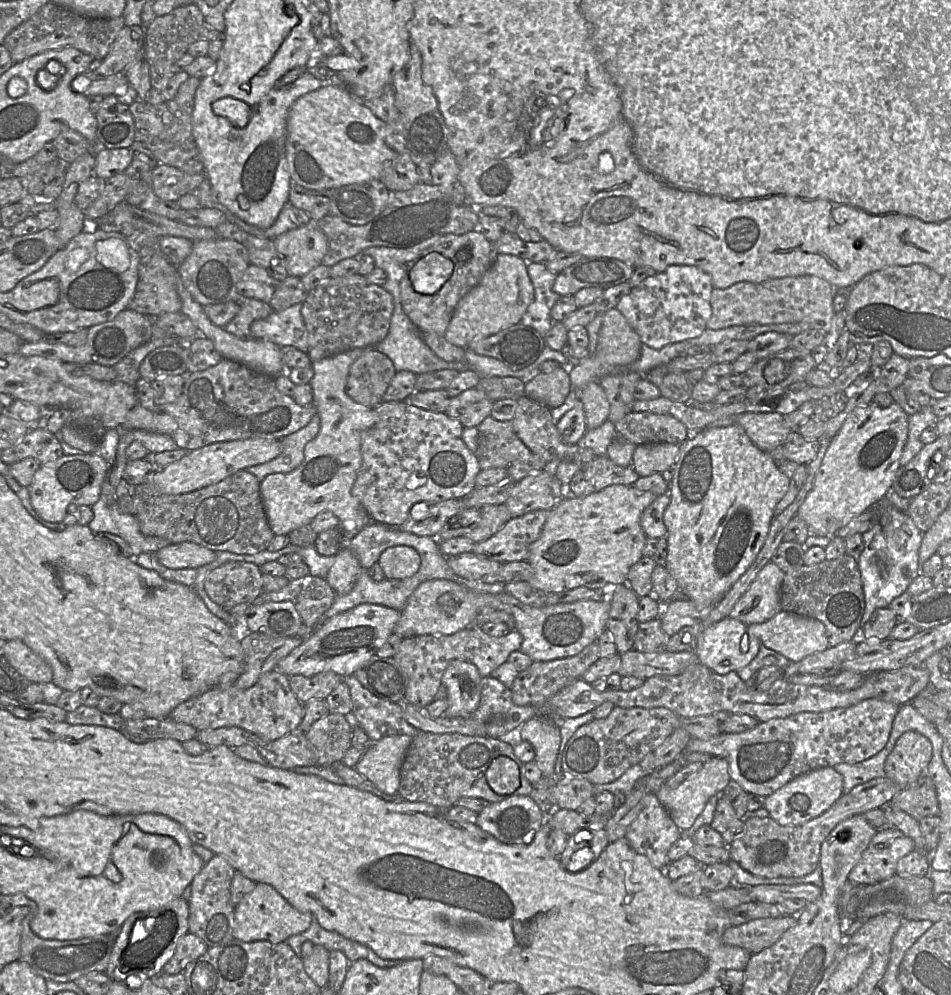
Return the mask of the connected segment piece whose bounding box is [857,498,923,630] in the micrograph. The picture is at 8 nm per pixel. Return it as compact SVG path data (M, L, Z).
M885 498L868 510L872 511L873 523L871 528L862 534L864 549L857 560L865 598L862 630L876 609L888 607L894 598L907 591L911 581L921 573L919 550L923 540L923 532L906 512L898 510Z

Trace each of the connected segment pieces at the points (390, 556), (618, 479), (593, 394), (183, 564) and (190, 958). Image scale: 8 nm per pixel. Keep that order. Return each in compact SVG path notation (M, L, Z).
M399 545L385 549L377 562L383 570L384 578L405 579L418 571L420 557L414 548Z
M607 456L604 457L596 457L591 463L586 465L582 469L584 476L586 479L592 484L594 487L594 492L597 492L597 489L600 486L606 485L614 485L621 484L626 486L632 486L640 477L630 466L622 467L614 462L612 462Z
M592 381L578 391L578 400L584 408L587 429L597 428L608 420L609 403L598 381Z
M181 542L162 547L155 556L170 569L198 569L215 560L216 552L192 542Z
M187 933L177 943L174 954L164 965L162 973L176 975L184 973L186 967L202 955L204 955L208 946L195 934Z

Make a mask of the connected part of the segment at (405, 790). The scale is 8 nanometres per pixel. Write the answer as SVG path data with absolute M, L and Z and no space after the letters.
M421 731L413 738L406 752L400 770L398 796L406 801L427 803L440 809L455 806L463 797L483 799L493 804L511 796L529 796L532 784L526 778L524 763L521 783L512 795L499 795L490 788L486 771L499 756L520 760L515 756L513 747L500 739Z

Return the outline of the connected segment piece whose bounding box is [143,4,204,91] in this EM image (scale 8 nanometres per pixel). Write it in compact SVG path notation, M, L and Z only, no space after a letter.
M190 4L173 9L170 13L156 18L145 29L143 54L149 65L151 87L162 91L168 81L175 75L173 65L189 46L200 39L204 17L198 5Z

